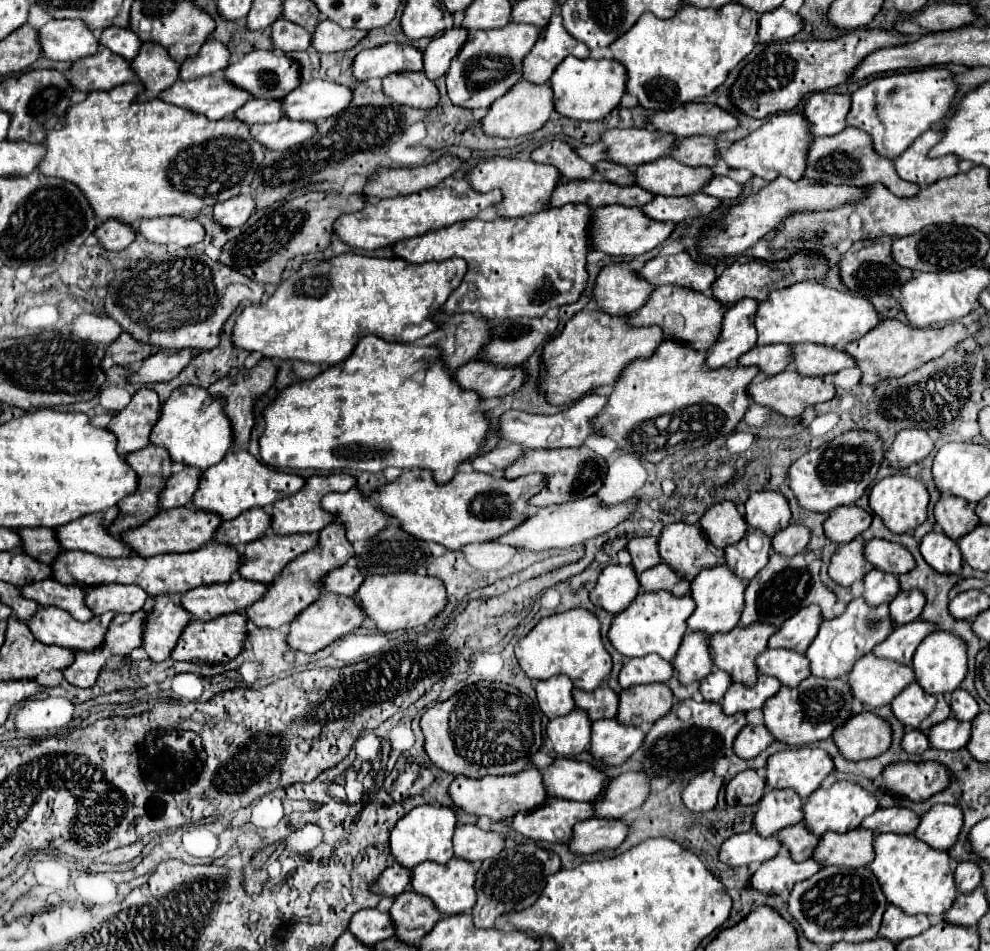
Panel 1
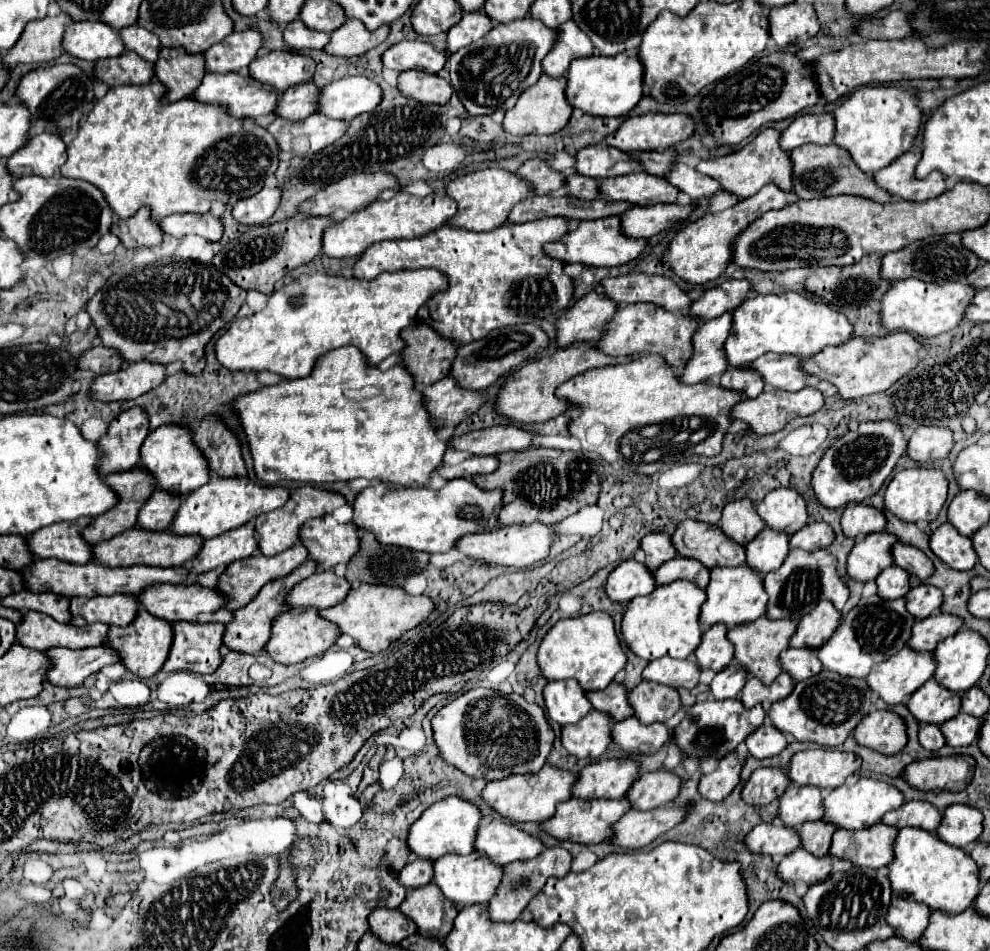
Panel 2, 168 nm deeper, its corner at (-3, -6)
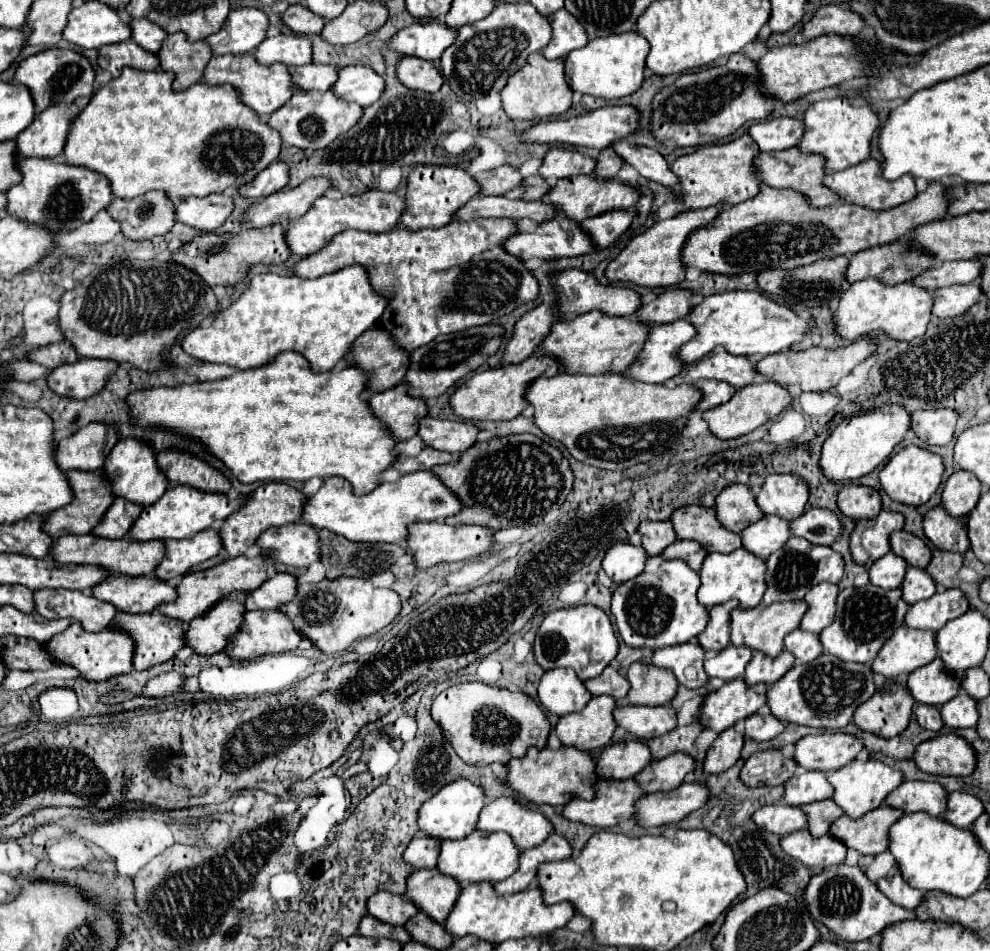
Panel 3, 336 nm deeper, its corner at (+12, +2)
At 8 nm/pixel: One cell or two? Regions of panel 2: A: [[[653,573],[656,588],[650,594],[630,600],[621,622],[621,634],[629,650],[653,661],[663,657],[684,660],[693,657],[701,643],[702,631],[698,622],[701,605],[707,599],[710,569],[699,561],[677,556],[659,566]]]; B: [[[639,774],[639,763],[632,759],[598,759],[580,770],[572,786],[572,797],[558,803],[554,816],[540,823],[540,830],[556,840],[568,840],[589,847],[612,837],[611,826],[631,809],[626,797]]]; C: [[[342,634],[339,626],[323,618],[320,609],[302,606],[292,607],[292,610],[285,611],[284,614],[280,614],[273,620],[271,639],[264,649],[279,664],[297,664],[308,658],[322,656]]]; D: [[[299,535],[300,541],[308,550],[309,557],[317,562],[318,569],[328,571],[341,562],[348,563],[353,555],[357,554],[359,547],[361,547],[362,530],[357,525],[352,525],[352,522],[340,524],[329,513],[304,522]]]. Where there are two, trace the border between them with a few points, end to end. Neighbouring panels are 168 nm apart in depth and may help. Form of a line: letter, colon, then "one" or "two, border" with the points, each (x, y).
A: two, border (656, 586), (675, 580), (688, 580), (705, 590)
B: two, border (572, 797), (585, 799), (625, 797)
C: one
D: one

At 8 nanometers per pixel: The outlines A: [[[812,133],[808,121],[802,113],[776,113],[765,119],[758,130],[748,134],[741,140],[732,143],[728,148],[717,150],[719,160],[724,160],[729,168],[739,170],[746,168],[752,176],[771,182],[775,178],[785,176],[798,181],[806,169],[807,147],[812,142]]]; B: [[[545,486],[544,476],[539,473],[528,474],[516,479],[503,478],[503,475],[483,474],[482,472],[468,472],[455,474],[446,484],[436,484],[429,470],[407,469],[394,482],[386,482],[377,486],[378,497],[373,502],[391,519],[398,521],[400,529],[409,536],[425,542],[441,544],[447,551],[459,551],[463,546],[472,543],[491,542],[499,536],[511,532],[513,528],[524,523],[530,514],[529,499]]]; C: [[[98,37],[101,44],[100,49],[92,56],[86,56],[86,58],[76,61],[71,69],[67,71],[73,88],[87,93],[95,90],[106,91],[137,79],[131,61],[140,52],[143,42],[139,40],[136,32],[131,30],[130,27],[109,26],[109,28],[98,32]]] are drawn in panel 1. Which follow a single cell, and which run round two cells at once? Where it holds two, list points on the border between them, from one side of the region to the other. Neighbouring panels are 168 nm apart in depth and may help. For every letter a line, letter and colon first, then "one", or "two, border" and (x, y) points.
A: one
B: one
C: two, border (100, 45), (108, 47), (130, 61)

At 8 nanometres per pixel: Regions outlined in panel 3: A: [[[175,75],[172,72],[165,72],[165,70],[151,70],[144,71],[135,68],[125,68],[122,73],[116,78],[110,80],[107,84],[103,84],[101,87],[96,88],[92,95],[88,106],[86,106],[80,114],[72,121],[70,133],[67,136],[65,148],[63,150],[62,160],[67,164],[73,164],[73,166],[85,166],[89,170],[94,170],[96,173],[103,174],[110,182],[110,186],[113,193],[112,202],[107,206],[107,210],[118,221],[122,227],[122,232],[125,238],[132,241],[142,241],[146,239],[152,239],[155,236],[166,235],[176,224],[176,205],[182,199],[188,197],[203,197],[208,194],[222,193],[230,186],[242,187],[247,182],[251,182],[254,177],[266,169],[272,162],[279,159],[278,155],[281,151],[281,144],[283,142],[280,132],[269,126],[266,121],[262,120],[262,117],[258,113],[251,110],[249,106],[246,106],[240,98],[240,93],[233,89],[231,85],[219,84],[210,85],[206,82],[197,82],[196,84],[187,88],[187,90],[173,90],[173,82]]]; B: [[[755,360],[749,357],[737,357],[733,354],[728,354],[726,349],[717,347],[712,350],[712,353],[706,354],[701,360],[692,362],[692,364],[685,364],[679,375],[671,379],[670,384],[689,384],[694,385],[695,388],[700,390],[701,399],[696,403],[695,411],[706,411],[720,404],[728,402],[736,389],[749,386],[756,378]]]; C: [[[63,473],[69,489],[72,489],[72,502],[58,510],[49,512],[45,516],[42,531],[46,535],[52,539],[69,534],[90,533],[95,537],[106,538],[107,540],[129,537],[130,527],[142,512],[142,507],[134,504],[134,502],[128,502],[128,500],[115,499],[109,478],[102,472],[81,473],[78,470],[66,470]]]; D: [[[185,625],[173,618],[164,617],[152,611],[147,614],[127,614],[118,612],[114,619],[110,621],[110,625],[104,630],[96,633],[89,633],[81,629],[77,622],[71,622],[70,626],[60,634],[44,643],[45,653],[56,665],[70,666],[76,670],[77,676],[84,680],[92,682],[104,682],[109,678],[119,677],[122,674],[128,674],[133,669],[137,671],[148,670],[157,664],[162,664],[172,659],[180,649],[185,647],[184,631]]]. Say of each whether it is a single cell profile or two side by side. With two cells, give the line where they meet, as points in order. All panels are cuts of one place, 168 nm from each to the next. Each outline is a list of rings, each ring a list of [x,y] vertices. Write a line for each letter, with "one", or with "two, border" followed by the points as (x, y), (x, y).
A: two, border (113, 197), (133, 198), (148, 190), (157, 189), (162, 191), (175, 205)
B: two, border (692, 384), (701, 378), (723, 380), (735, 389)
C: two, border (114, 498), (102, 515), (91, 532)
D: two, border (109, 628), (123, 631), (132, 640), (133, 654), (131, 656), (131, 665), (133, 668)

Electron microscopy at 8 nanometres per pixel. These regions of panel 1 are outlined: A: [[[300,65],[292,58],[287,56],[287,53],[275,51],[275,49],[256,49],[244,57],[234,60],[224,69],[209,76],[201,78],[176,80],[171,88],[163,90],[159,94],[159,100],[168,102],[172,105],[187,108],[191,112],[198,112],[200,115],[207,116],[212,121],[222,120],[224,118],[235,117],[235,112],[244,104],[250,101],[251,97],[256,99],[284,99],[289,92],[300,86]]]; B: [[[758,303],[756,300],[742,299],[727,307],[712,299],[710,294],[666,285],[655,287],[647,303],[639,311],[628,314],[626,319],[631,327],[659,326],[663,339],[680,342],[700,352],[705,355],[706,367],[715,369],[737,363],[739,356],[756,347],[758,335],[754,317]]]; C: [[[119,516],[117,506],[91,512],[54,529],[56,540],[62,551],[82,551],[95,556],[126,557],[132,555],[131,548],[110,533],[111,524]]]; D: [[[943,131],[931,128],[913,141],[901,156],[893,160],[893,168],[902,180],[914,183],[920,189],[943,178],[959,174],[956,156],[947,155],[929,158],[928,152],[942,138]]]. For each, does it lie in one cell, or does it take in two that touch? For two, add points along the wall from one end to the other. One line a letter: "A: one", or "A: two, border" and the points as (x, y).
A: two, border (223, 71), (224, 76), (231, 83), (243, 88), (251, 96)
B: two, border (727, 307), (720, 322), (719, 333), (705, 354)
C: one
D: one

